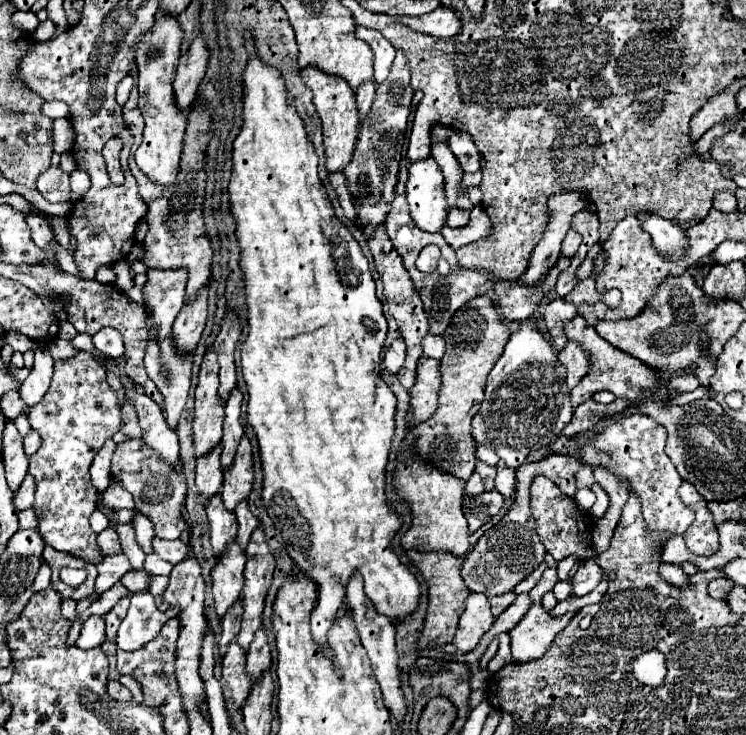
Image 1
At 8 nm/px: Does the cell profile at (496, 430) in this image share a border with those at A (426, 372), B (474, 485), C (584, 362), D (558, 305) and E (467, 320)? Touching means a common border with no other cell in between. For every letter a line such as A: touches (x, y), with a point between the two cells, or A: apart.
A: apart
B: apart
C: touches (566, 370)
D: touches (553, 347)
E: touches (484, 390)

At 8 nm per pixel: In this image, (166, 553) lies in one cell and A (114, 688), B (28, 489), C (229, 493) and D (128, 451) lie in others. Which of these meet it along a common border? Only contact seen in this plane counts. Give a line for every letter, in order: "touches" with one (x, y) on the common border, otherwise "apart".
A: apart
B: apart
C: apart
D: touches (168, 539)

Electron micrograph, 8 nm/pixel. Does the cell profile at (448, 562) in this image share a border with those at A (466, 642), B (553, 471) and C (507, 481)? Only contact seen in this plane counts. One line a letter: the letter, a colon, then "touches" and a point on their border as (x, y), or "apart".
A: touches (463, 610)
B: touches (463, 578)
C: apart

